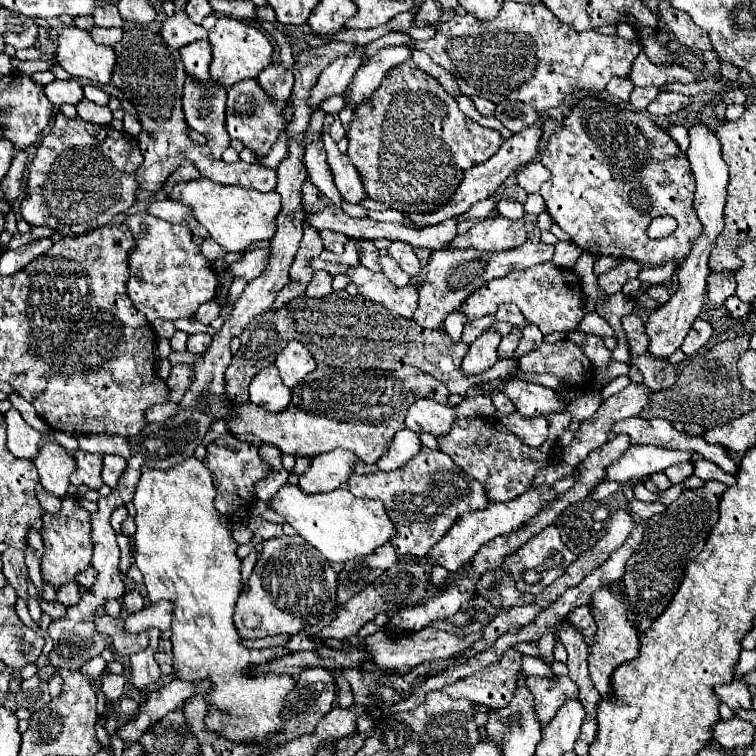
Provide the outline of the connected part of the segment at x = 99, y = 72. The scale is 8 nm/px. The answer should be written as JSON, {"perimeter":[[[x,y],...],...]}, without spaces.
{"perimeter":[[[66,27],[58,35],[58,63],[76,79],[88,79],[98,85],[110,83],[116,53],[108,45],[94,43],[92,35],[78,27]]]}

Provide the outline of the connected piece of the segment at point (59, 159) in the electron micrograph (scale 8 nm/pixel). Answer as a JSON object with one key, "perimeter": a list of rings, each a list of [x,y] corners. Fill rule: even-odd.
{"perimeter":[[[56,111],[52,129],[42,137],[36,157],[32,159],[28,167],[28,189],[26,197],[20,203],[22,217],[32,225],[46,225],[60,233],[76,233],[84,235],[90,229],[102,227],[112,221],[114,215],[124,213],[132,203],[134,195],[138,191],[136,181],[136,169],[142,165],[142,153],[138,147],[138,141],[134,141],[132,135],[116,129],[108,129],[108,137],[104,143],[94,141],[94,133],[98,131],[98,125],[92,125],[80,117],[66,117],[64,113]]]}

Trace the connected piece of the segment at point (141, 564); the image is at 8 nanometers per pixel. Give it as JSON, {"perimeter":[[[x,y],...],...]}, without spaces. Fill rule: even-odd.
{"perimeter":[[[188,457],[172,469],[144,469],[134,493],[136,507],[136,567],[144,575],[144,585],[152,603],[168,599],[174,603],[172,613],[172,647],[174,647],[174,677],[186,681],[210,681],[210,691],[204,695],[208,703],[208,719],[204,725],[208,729],[228,737],[230,741],[266,741],[270,735],[282,733],[284,719],[282,709],[288,693],[296,687],[292,677],[284,675],[252,675],[252,667],[270,663],[284,655],[290,655],[288,649],[266,647],[266,649],[248,649],[242,643],[242,637],[236,633],[234,625],[234,607],[242,593],[242,561],[236,555],[236,541],[232,539],[232,523],[222,513],[216,513],[214,507],[214,483],[210,471],[204,465]]]}

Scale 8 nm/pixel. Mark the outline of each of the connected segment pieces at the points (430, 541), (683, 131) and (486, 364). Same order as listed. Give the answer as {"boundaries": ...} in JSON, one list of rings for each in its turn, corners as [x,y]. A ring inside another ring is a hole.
{"boundaries":[[[[424,445],[420,447],[420,453],[400,469],[390,473],[376,471],[368,475],[354,473],[348,479],[348,487],[356,497],[380,499],[384,503],[384,509],[396,527],[392,545],[398,557],[426,555],[460,515],[472,509],[484,509],[488,505],[484,487],[476,479],[468,477],[440,449],[432,451]]],[[[670,125],[670,127],[666,129],[666,133],[676,141],[676,145],[678,145],[682,151],[688,149],[690,141],[688,141],[688,129],[686,129],[684,125]]],[[[492,329],[484,331],[472,345],[468,355],[464,357],[460,371],[464,375],[480,375],[484,371],[488,371],[490,367],[494,367],[498,363],[498,343],[500,343],[500,335]]]]}

